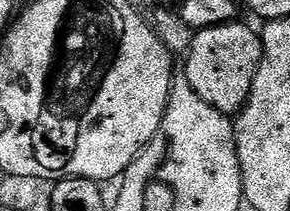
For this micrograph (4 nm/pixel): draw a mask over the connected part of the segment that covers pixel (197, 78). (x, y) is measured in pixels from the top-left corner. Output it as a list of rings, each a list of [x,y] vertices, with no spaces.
[[[236,20],[224,26],[210,26],[204,30],[194,31],[191,51],[187,54],[185,77],[193,84],[193,92],[213,104],[215,110],[228,116],[238,115],[249,100],[257,68],[263,59],[263,40],[243,23]]]

